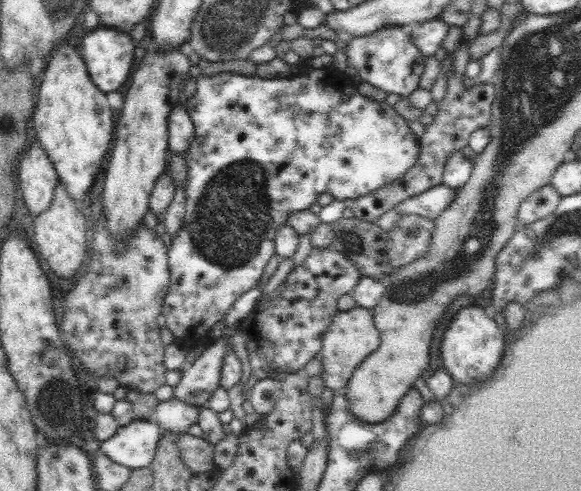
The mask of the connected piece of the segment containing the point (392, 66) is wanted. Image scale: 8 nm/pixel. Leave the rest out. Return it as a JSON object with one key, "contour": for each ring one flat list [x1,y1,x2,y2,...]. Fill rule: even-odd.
{"contour":[[388,25,364,36,345,37,347,46,344,48,349,65,355,67,361,77,386,94,398,93,408,97,419,88,419,79,426,67,426,56,412,42,412,34,406,33,402,26]]}

